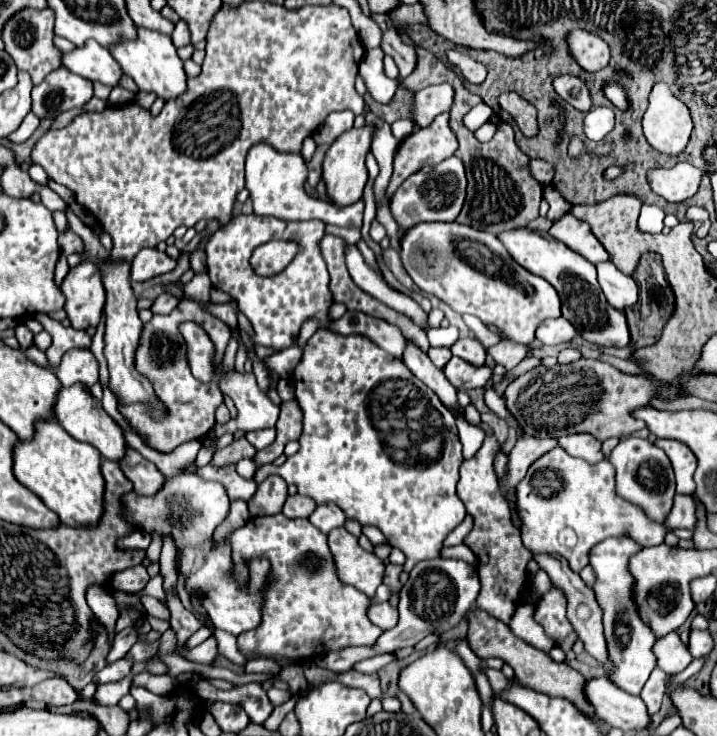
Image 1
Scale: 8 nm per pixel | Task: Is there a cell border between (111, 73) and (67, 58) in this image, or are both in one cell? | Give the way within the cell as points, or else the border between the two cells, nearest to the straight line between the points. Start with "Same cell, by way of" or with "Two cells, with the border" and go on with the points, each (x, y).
Same cell, by way of (89, 62)

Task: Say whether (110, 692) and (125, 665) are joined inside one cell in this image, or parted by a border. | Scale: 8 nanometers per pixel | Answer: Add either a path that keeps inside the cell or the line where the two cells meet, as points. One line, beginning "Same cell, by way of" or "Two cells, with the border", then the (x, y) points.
Two cells, with the border (99, 685), (108, 682), (120, 681), (121, 679), (123, 679), (123, 677), (126, 677), (127, 675), (129, 675), (129, 673), (131, 673)

